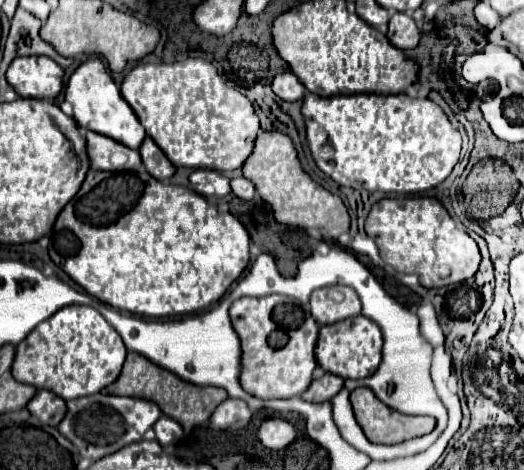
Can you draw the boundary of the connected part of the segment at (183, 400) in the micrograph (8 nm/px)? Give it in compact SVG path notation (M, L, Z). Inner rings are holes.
M128 353L120 377L116 379L116 383L108 385L104 389L104 393L128 395L128 397L140 397L140 399L154 401L154 403L158 403L158 407L162 409L164 415L176 419L186 431L204 425L208 421L208 417L212 415L212 411L228 397L228 393L220 387L200 387L190 381L184 381L178 375L174 375L172 371L152 363L150 359L146 359L140 353Z

